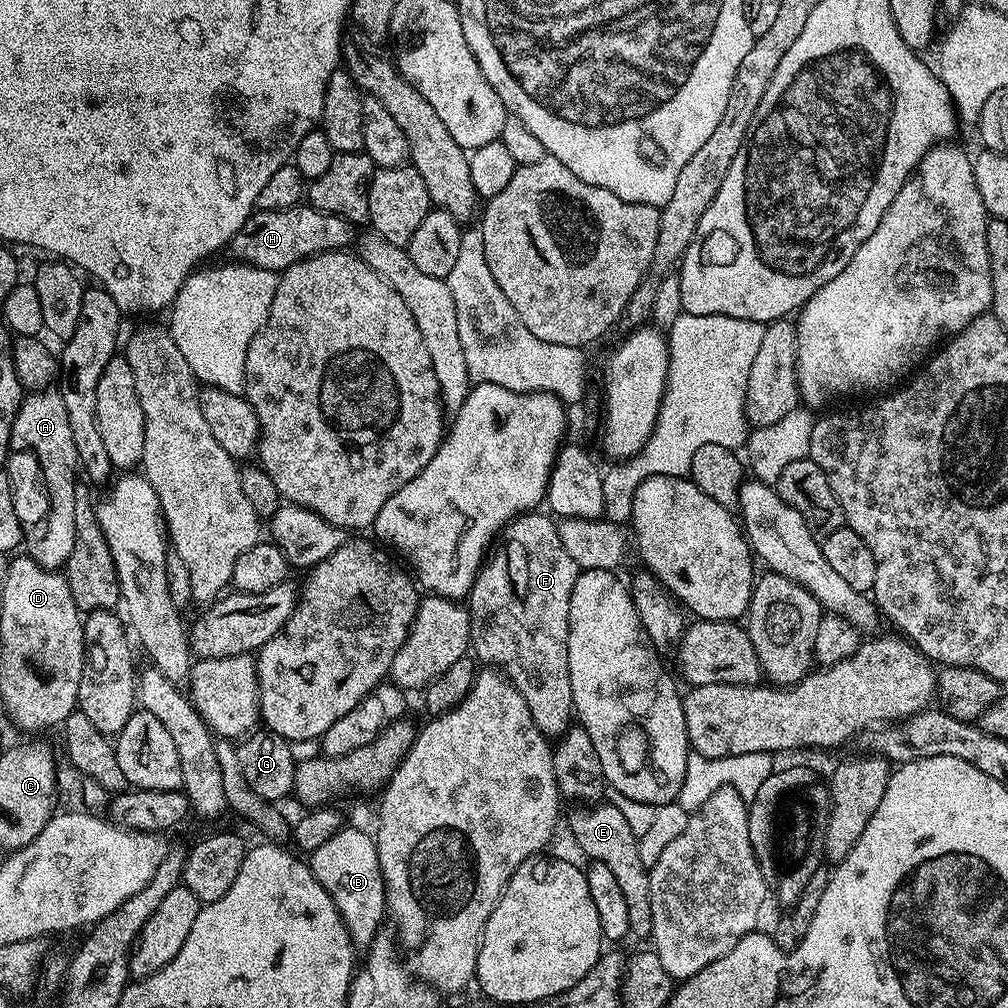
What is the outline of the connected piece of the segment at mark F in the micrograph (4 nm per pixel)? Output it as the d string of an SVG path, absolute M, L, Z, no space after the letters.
M540 510L525 512L508 523L502 539L491 549L484 567L476 576L472 591L466 597L466 607L472 635L470 648L475 659L502 670L518 694L526 698L526 706L530 706L530 714L542 735L559 738L574 720L568 665L568 627L570 594L582 570L562 547L562 538L558 538L556 529L557 521L551 515L543 516L542 513Z

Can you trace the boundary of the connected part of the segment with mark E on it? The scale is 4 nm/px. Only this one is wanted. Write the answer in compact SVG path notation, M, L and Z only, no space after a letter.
M597 802L591 806L573 807L573 812L566 816L568 828L576 839L576 844L588 855L589 861L600 860L618 878L618 886L626 898L626 911L630 917L629 933L634 937L651 937L652 915L650 914L650 868L642 864L639 857L638 837L630 830L626 817L617 806L607 802Z

